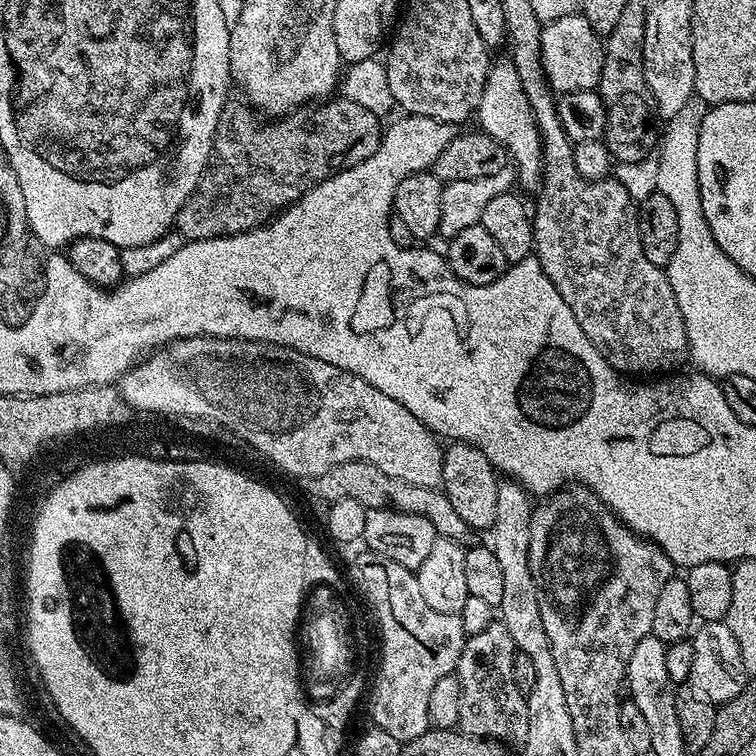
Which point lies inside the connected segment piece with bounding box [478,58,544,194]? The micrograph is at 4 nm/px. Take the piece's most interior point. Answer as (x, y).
(505, 113)

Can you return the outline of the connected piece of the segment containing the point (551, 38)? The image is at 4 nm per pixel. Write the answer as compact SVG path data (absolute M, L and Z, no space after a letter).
M583 14L547 21L542 27L542 66L553 93L593 90L599 85L604 65L604 40Z

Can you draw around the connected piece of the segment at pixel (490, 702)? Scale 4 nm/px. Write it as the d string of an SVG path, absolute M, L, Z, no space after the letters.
M493 622L481 633L468 636L455 675L462 686L462 714L459 731L503 742L522 742L528 733L526 694L514 682L516 643L502 622Z

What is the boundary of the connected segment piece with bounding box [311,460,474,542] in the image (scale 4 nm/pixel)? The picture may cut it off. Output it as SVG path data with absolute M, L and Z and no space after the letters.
M361 460L342 462L338 466L326 470L326 474L315 477L311 481L311 484L313 494L328 504L338 502L342 498L350 498L367 509L392 508L395 512L418 514L422 518L426 518L430 522L430 526L434 526L437 537L445 540L465 542L464 540L468 540L471 536L474 536L473 529L468 528L466 522L462 522L462 518L458 518L458 514L454 514L454 506L450 506L448 496L443 490L440 488L427 488L426 486L413 486L411 482L402 482L402 478L390 478L390 474L382 474L382 470L378 470L378 466L370 466L370 462L362 462Z

